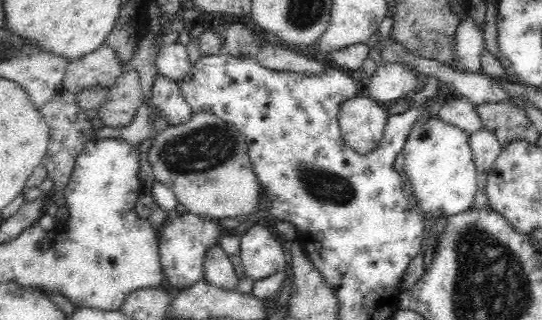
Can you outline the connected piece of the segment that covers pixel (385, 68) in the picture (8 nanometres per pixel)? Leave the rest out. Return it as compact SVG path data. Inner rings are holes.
M398 61L386 62L377 68L373 77L368 78L367 86L369 97L387 109L412 94L416 86L416 75L410 65Z

